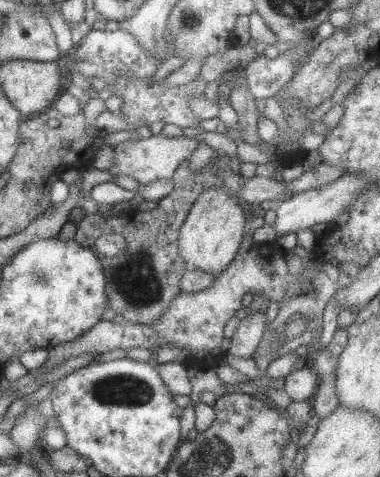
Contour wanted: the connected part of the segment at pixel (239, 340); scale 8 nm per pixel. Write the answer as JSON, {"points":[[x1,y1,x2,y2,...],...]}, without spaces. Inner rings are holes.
{"points":[[265,312,248,314,238,324,231,337,231,346,227,352,246,359,252,357,266,329]]}

